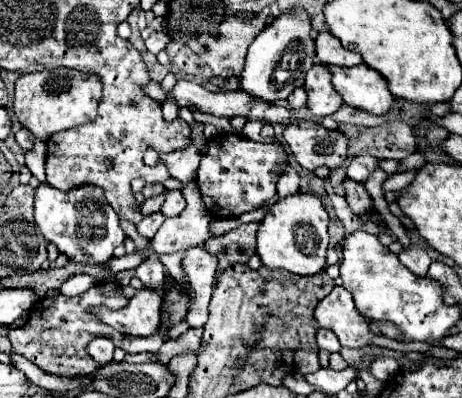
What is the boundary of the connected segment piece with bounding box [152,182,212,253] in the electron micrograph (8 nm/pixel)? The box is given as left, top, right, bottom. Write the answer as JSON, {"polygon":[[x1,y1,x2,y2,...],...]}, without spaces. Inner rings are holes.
{"polygon":[[197,183,185,184,182,193,186,196,186,208,180,215,170,217,152,237,156,253,176,253,188,247,200,247,208,239,208,213]]}

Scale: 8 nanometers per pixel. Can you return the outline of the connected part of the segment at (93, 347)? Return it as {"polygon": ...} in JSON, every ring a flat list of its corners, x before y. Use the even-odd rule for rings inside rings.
{"polygon":[[96,337,88,343,88,353,90,357,98,363,98,365,104,365,108,361,112,361,112,353,114,353,114,343,106,337]]}

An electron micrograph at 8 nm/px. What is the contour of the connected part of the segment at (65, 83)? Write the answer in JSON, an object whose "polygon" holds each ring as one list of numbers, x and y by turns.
{"polygon":[[34,71,16,79,14,109,18,121,30,129,38,139,46,141,52,133,74,125,86,125,96,119,96,111,102,99,102,81,96,73,84,71]]}

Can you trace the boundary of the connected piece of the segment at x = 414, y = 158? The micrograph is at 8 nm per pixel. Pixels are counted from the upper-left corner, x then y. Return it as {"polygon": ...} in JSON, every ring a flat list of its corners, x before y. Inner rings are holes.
{"polygon":[[416,151,416,153,408,155,404,161,400,161,400,169,402,171,406,171,406,169,420,169,424,163,426,163,424,153,422,151]]}

